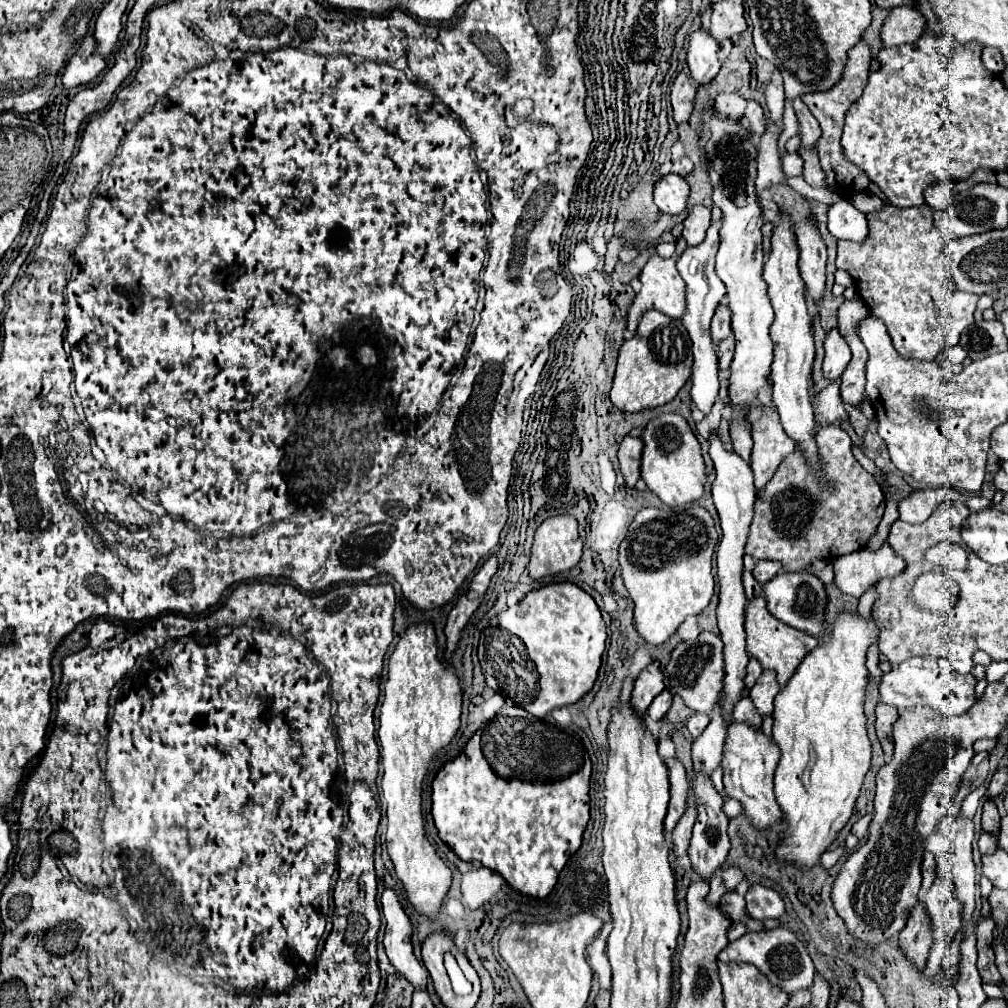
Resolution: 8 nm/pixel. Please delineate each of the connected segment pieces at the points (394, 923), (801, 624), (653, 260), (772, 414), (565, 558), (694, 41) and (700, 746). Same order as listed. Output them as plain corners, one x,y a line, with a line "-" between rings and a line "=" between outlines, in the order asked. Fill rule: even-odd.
386,889
380,901
382,901
382,913
386,917
386,935
382,943
388,959
394,965
394,969
402,977
406,977
406,981
412,983
414,989
424,989
428,981
428,971
414,957
412,943
410,943
410,935
412,935
410,919
404,913
392,889
=
778,573
772,581
764,585
764,595
768,601
768,611
778,617
782,623
788,623
794,629
802,629
804,633
818,635
822,631
824,607
826,607
826,591
824,583
810,573
=
652,255
648,259
648,263
644,265
642,273
640,273
640,281
642,281
642,289
638,291
638,295
634,297
634,303
628,311
628,325
626,329
630,333
636,331
638,323
640,323
640,317
650,311
650,309
656,309
656,311
662,311
664,315
672,317
672,319
682,319
684,311
686,311
686,283
682,281
678,269
676,269
676,261
674,259
662,259
658,255
=
772,403
762,407
762,415
752,423
752,471
756,479
756,489
760,491
774,475
778,465
786,455
790,455
796,447
796,441
788,437
782,429
778,411
=
572,515
548,517
536,529
528,571
532,579
542,579
576,567
580,557
582,539
576,519
=
704,27
688,35
686,61
690,67
690,77
694,79
694,85
710,83
714,75
720,71
718,51
720,51
718,41
=
718,705
712,711
712,721
706,731
692,743
692,759
696,771
712,773
722,761
722,745
726,731
722,731
722,721
718,717

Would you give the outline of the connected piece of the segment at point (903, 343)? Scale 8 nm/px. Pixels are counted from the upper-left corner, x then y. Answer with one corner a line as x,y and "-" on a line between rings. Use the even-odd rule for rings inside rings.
884,205
882,209
874,213
866,213
866,219
868,219
870,233
862,243
838,241
836,267
848,271
850,277
856,281
858,295
870,305
868,315
880,319
886,325
888,335
894,343
894,349
900,351
900,355
908,359
934,361
938,353
944,349
944,341
948,333
948,315
942,313
942,309
938,307
938,301
936,301
938,295
932,283
938,283
936,289
942,289
940,283
944,283
944,289
948,289
948,283
954,283
954,277
938,261
938,257
944,251
944,241
942,241
940,229
934,225
932,209
928,205
918,205
918,207
908,207
908,209

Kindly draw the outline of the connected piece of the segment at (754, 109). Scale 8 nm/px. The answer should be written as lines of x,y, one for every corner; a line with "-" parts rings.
748,101
746,117
748,117
748,123
750,123
750,131
752,133
764,133
766,131
766,121
764,121
764,113
762,113
760,103

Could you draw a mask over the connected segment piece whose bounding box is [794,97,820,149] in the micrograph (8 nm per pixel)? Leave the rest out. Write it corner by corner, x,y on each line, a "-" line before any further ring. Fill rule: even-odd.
794,99
794,111
796,111
796,117
798,117
798,123
800,123
800,145
804,149
816,149
816,141
820,139
820,127
818,127
818,121
814,119
814,115
810,115
808,107
798,99

